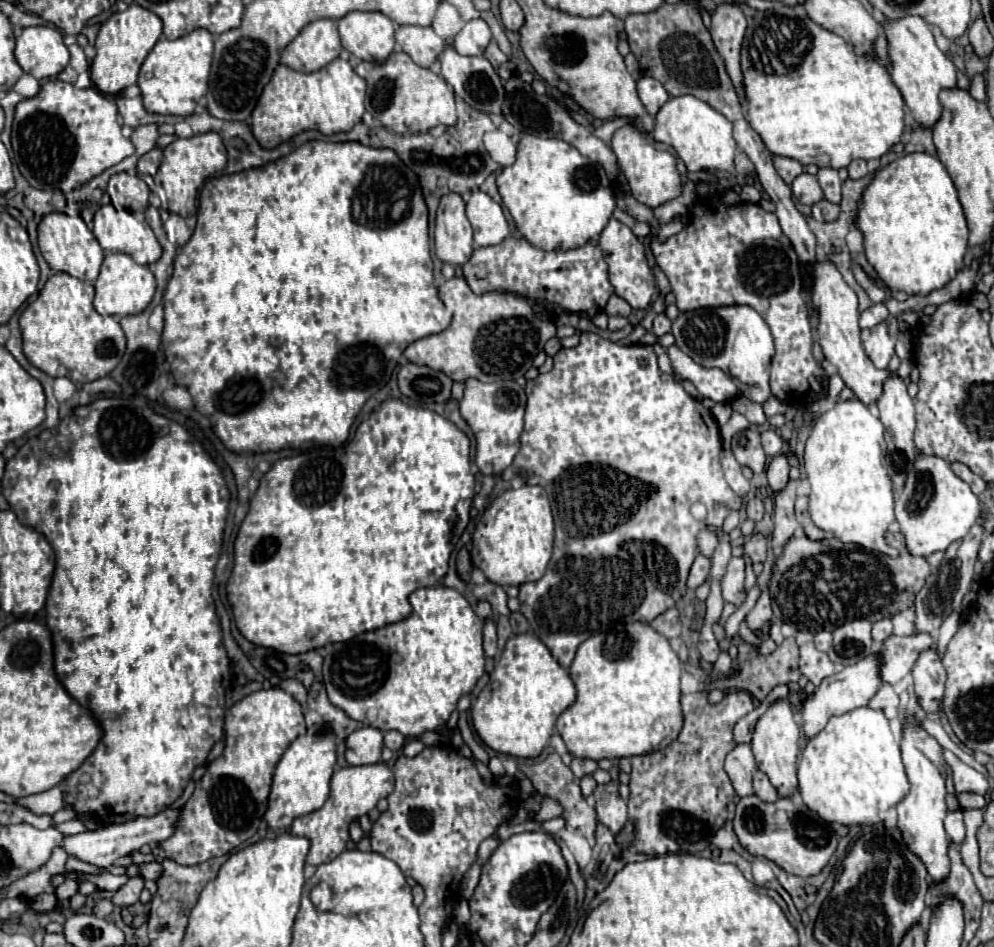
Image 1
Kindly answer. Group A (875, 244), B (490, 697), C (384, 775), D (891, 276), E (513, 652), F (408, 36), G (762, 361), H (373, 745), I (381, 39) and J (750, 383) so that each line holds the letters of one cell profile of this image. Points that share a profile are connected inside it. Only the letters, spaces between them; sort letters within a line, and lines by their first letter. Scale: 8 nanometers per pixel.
A D
B E
C
F
G J
H
I

